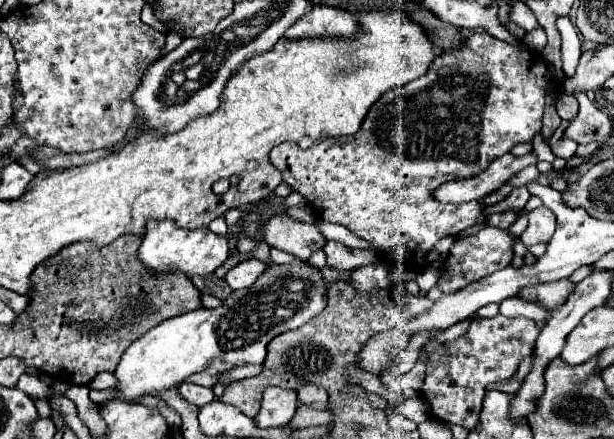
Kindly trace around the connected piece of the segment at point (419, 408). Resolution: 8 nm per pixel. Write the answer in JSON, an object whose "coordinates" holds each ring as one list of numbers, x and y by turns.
{"coordinates":[[421,397,405,399,403,405,399,407,399,411,401,411,401,415,405,415,407,419,411,419,415,423,421,423,423,419,427,419,427,403]]}

